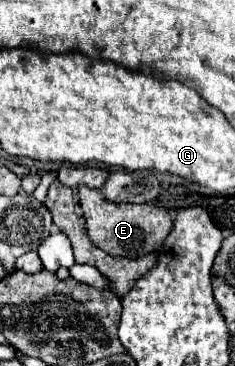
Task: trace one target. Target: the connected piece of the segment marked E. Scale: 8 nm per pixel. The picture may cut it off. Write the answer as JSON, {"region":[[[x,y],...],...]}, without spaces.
{"region":[[[81,187],[79,189],[79,205],[83,209],[87,235],[109,255],[117,257],[143,257],[149,253],[157,253],[173,229],[175,209],[167,211],[161,205],[133,205],[133,203],[109,203],[103,199],[103,193],[97,189]]]}

